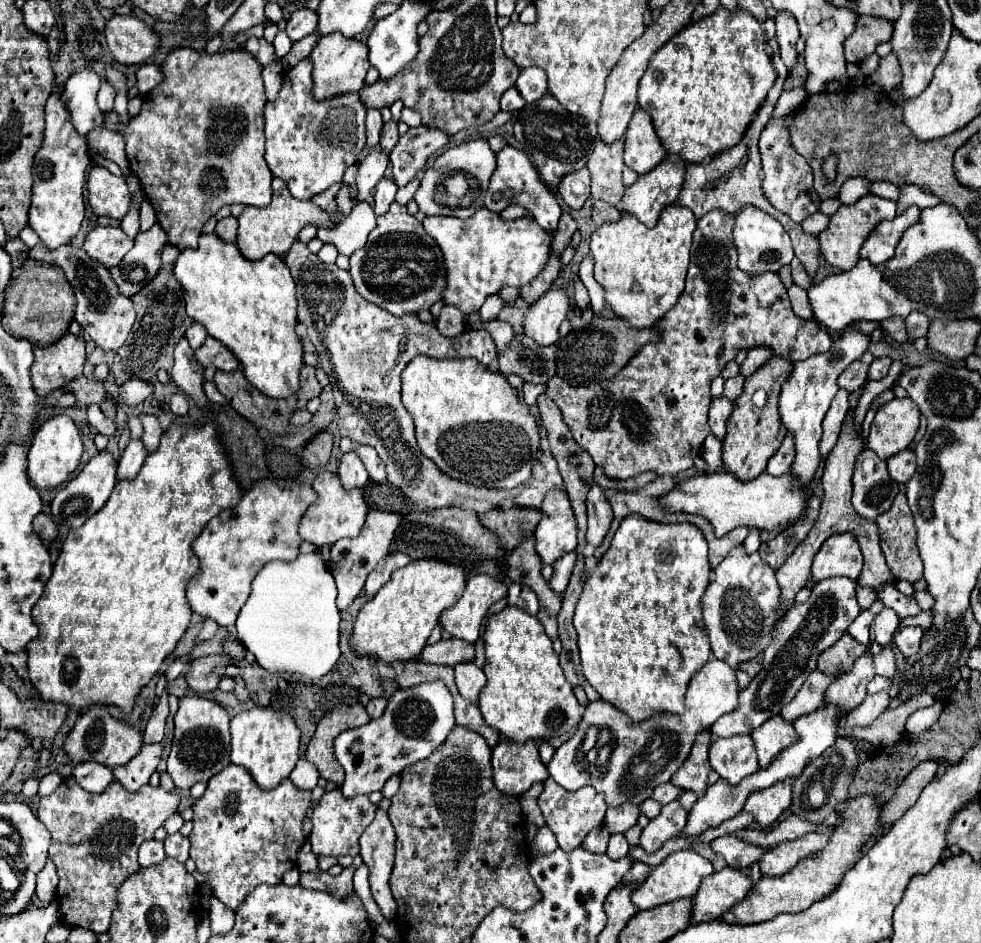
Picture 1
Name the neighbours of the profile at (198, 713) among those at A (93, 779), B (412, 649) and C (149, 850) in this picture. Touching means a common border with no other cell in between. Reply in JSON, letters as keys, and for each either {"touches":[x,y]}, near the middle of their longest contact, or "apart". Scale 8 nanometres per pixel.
{"A":"apart","B":"apart","C":"apart"}

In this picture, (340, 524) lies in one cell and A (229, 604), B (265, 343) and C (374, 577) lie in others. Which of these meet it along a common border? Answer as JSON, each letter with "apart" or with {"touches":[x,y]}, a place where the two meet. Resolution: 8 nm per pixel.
{"A":{"touches":[305,510]},"B":"apart","C":"apart"}

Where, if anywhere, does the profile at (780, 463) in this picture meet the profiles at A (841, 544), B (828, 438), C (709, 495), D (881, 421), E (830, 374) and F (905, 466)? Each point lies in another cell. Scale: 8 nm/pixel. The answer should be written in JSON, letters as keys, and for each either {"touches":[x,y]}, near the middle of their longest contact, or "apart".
{"A":"apart","B":"apart","C":{"touches":[776,475]},"D":"apart","E":{"touches":[793,451]},"F":"apart"}

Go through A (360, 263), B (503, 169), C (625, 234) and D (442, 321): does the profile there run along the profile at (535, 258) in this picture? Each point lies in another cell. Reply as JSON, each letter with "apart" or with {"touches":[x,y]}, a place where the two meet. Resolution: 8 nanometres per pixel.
{"A":{"touches":[442,257]},"B":{"touches":[541,227]},"C":"apart","D":{"touches":[455,307]}}

